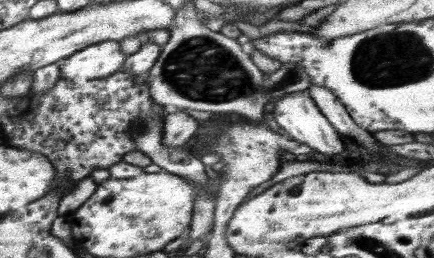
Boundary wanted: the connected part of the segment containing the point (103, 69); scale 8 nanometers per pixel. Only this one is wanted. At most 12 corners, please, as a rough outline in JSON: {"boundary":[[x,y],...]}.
{"boundary":[[120,43],[88,45],[60,60],[69,82],[109,77],[126,55]]}

